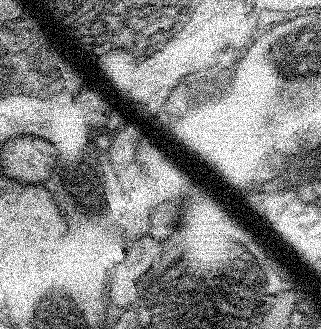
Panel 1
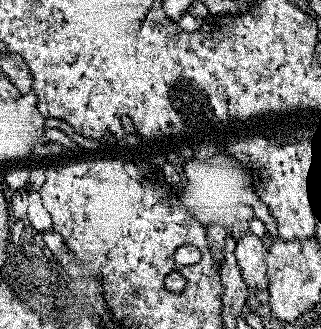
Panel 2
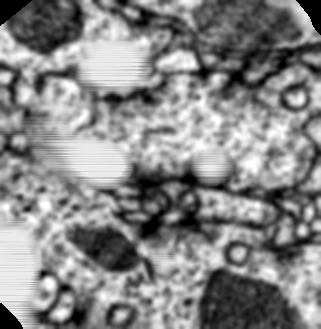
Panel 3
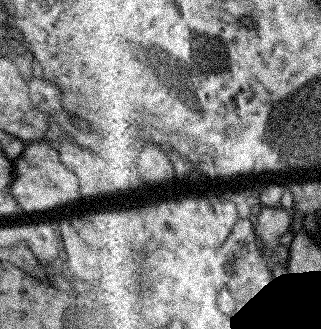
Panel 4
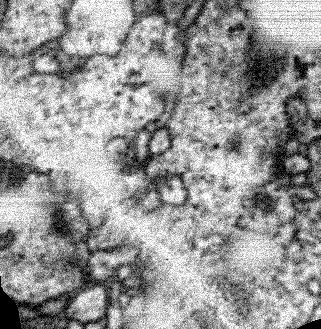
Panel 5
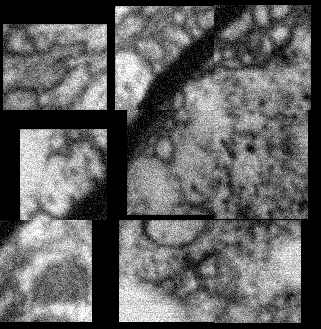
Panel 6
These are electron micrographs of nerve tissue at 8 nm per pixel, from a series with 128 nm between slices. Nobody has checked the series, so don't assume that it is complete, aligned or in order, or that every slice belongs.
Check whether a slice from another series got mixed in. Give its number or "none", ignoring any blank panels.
1

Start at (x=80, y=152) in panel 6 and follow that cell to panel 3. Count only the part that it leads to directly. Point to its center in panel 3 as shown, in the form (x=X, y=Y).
(x=63, y=106)

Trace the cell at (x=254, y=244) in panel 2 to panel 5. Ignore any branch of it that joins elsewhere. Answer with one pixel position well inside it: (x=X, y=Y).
(x=89, y=306)

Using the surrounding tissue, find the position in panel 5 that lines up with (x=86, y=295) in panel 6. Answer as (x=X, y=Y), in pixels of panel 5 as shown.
(x=287, y=69)

